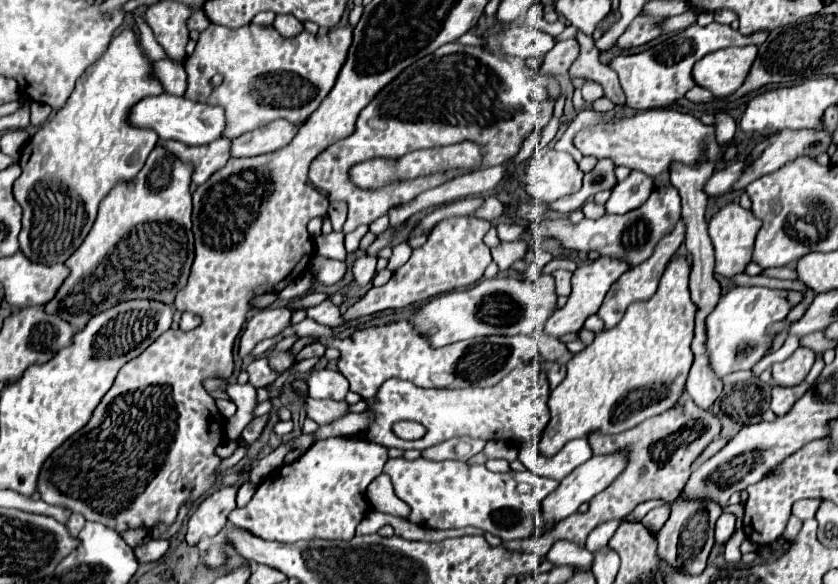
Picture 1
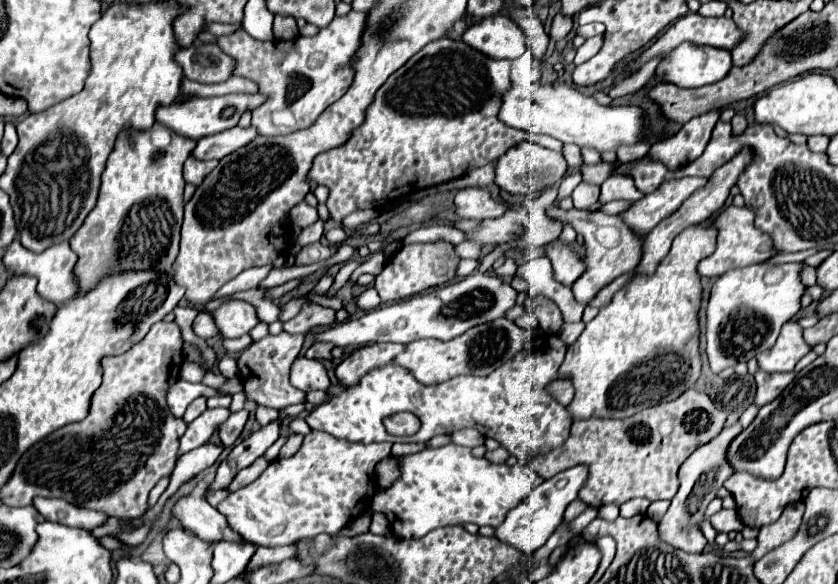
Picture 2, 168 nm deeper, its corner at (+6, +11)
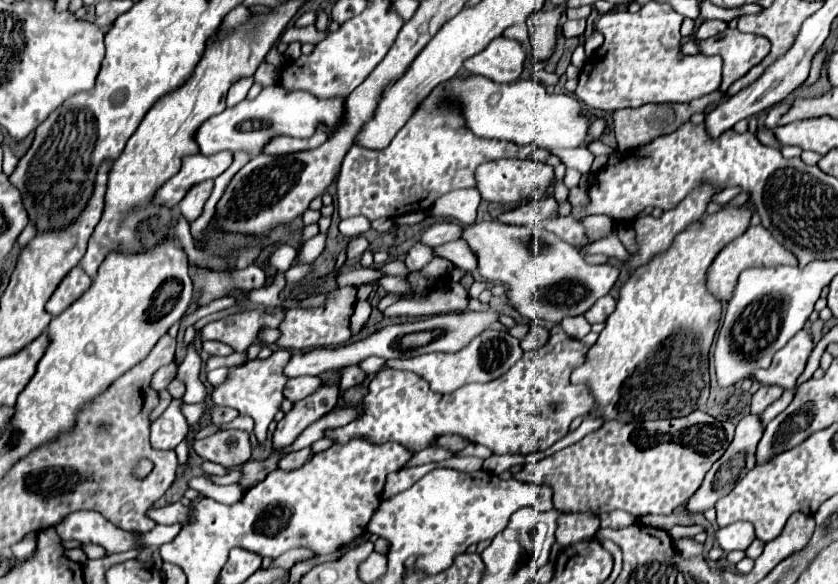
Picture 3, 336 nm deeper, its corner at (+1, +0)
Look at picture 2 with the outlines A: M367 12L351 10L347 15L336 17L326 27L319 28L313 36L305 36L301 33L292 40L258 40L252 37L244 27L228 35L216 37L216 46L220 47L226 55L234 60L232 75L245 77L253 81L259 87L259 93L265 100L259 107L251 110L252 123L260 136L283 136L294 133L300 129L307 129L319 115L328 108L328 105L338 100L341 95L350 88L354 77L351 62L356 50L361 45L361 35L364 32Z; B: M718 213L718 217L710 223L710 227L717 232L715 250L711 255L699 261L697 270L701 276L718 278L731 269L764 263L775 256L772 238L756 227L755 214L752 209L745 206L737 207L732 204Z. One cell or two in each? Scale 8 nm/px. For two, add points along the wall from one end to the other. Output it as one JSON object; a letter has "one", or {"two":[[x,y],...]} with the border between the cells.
{"A":"one","B":"one"}

